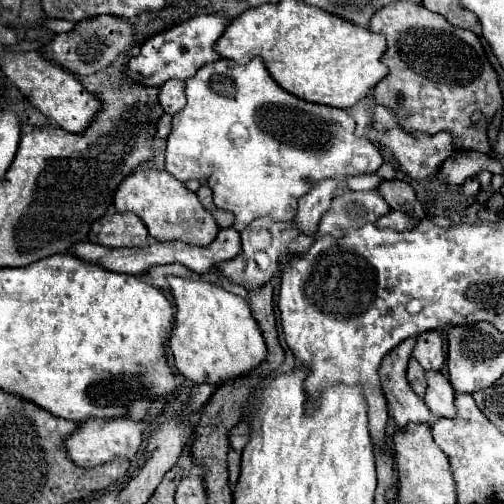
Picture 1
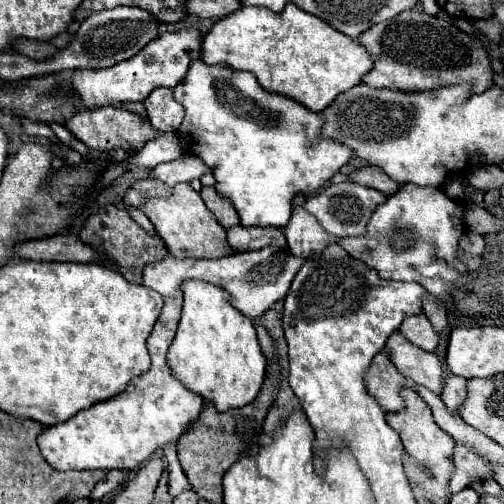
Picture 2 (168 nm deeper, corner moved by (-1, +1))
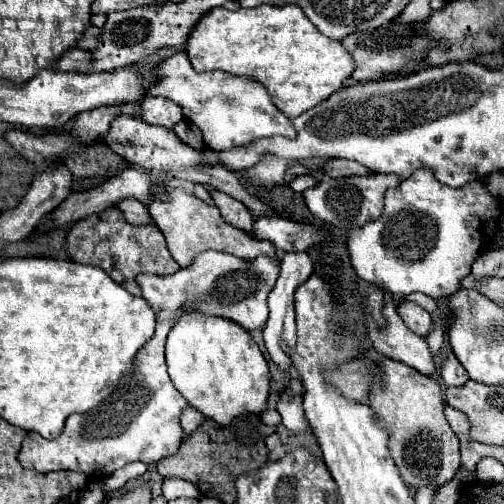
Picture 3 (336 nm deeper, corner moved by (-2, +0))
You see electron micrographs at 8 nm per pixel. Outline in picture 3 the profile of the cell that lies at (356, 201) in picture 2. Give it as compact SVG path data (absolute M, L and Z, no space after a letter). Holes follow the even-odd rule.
M370 173L366 177L350 175L340 179L322 179L316 187L304 191L304 199L308 209L332 227L360 227L368 219L378 219L384 209L384 195L388 187L400 185L398 175L384 175L384 173Z

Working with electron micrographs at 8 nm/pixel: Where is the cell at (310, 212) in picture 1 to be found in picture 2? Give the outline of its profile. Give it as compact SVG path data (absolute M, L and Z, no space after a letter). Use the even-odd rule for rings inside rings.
M303 206L293 210L283 234L287 238L289 250L293 254L303 254L305 258L311 254L321 254L329 246L329 232L317 222L317 218L311 218Z

